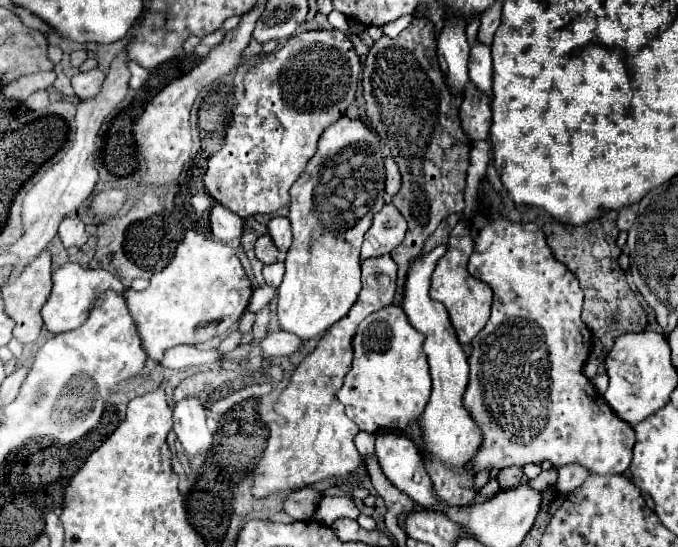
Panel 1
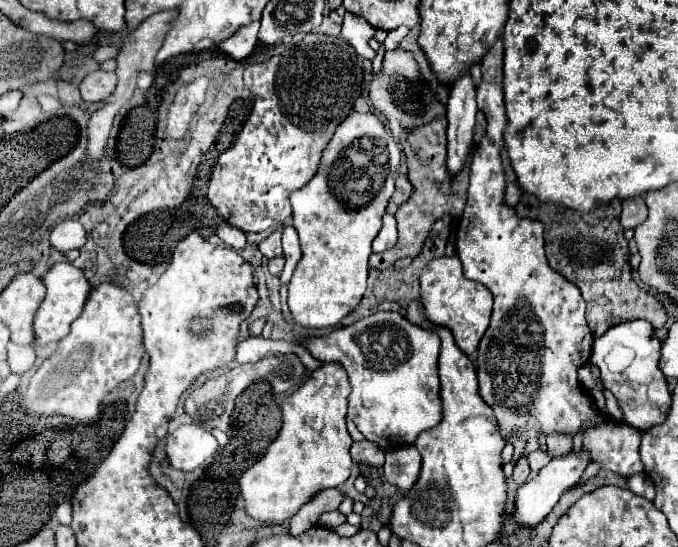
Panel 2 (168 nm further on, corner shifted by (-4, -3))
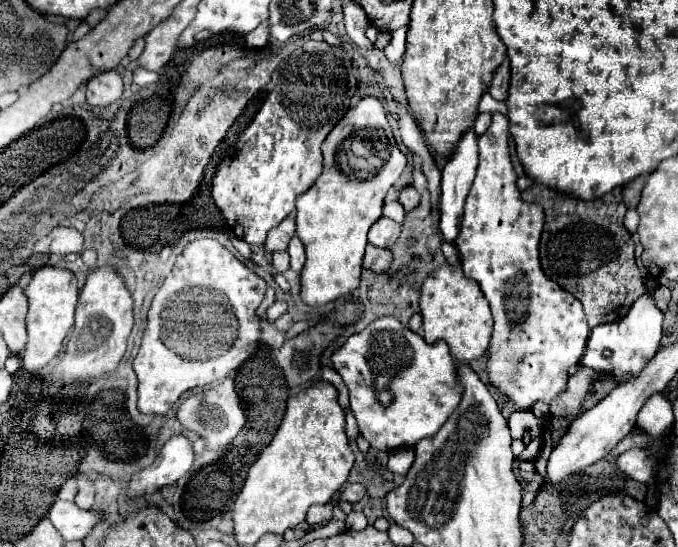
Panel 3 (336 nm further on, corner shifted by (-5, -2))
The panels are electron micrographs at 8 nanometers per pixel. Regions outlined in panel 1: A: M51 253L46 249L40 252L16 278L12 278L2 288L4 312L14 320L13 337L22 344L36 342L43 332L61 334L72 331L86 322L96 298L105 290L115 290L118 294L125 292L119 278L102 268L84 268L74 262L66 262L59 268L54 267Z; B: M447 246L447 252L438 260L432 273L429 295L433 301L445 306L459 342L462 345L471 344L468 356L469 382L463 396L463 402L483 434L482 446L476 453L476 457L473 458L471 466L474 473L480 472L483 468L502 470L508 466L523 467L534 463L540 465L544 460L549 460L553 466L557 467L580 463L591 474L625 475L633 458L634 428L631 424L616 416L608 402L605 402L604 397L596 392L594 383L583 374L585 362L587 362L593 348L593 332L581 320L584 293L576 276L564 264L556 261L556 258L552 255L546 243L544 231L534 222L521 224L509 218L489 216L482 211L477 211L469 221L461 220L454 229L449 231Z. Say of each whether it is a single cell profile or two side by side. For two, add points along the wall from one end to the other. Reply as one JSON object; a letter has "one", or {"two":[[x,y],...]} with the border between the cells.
{"A":{"two":[[54,267],[50,277],[52,283],[50,293],[39,310],[44,331]]},"B":{"two":[[467,221],[472,249],[466,269],[483,281],[492,292],[489,317],[471,343]]}}

